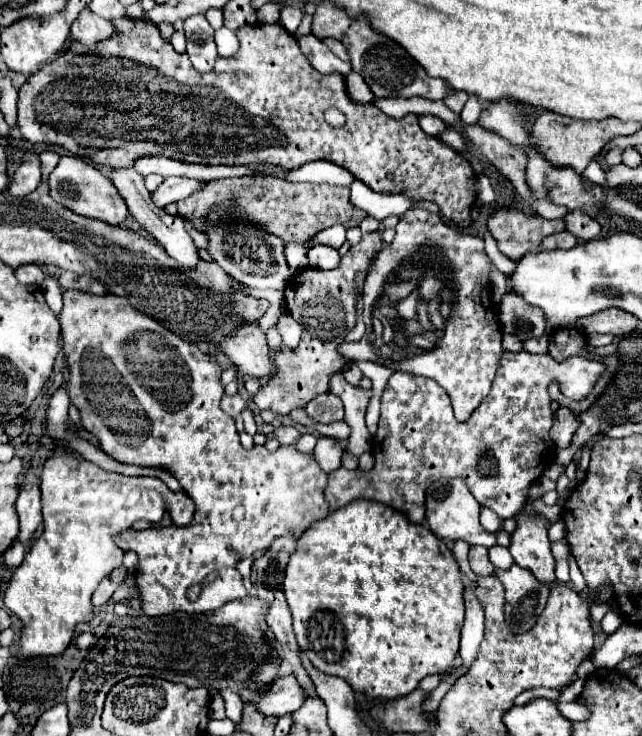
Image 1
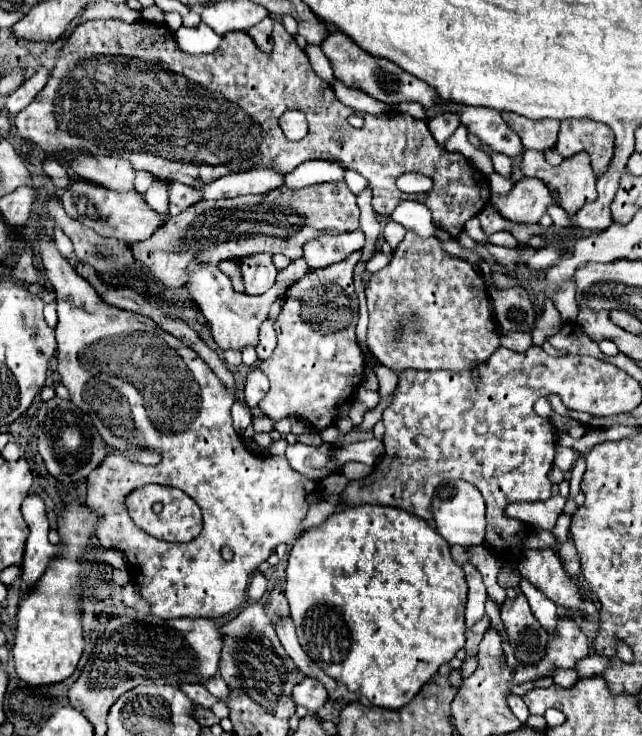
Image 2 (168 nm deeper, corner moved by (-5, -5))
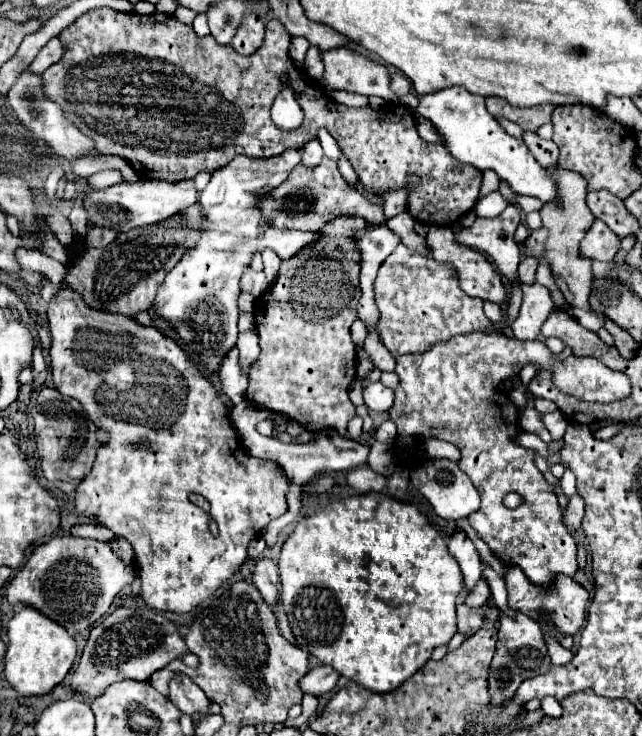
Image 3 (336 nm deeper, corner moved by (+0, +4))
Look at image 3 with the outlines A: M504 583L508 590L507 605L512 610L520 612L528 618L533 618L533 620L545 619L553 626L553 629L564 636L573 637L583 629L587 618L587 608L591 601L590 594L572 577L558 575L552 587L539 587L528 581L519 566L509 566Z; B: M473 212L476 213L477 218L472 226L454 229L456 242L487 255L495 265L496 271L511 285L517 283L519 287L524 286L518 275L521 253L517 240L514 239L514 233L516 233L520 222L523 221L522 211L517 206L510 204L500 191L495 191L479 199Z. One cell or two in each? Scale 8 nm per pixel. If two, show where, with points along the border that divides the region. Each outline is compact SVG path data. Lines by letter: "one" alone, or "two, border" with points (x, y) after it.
A: one
B: two, border (509, 203), (496, 217), (477, 217)

